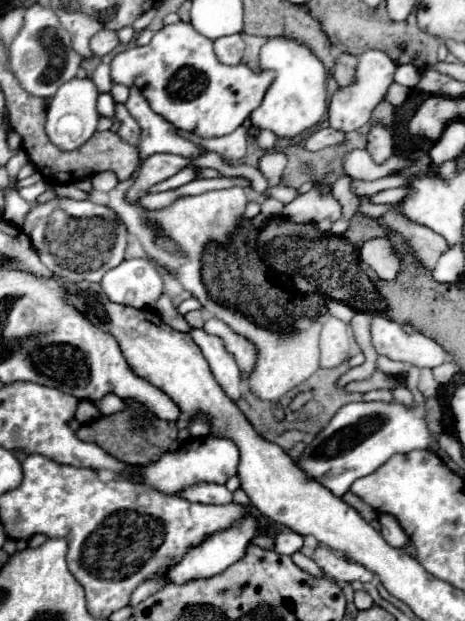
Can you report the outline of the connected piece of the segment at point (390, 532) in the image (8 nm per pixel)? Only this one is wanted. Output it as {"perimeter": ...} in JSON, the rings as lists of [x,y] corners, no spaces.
{"perimeter":[[[379,514],[379,524],[381,524],[381,534],[383,534],[383,538],[389,546],[393,546],[393,548],[403,548],[405,546],[407,536],[393,516]]]}

